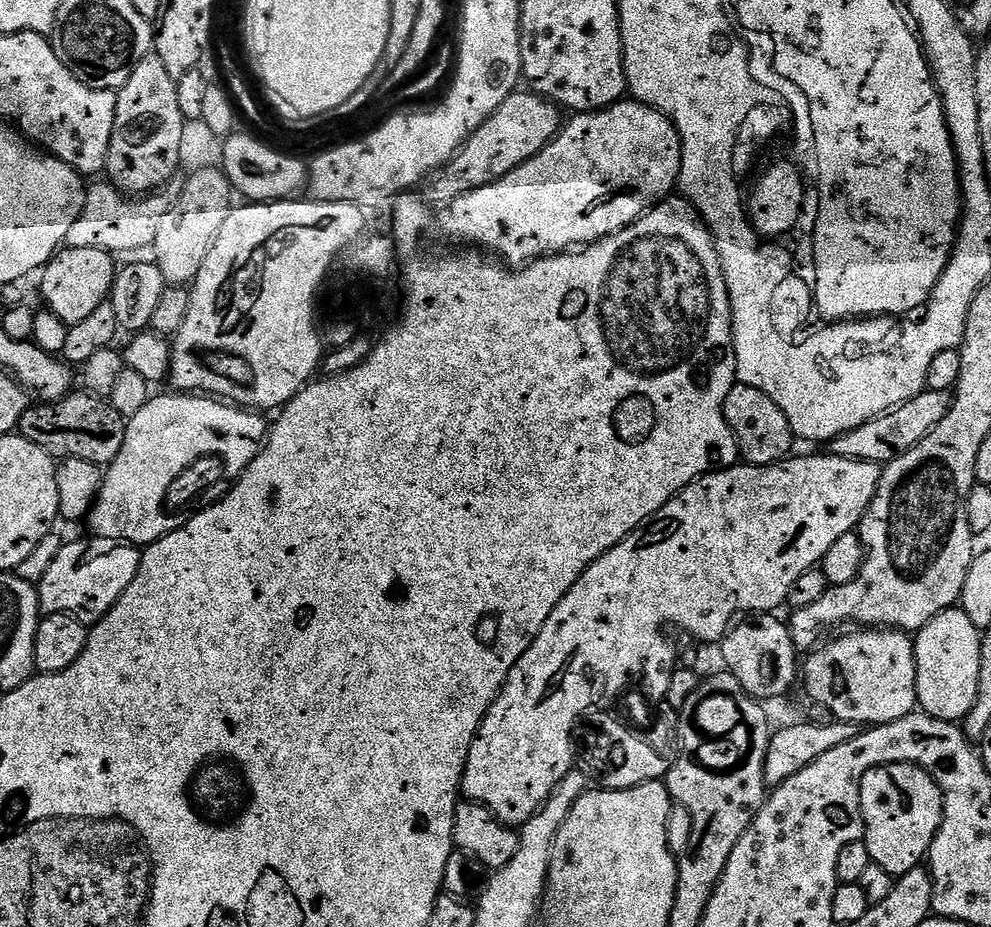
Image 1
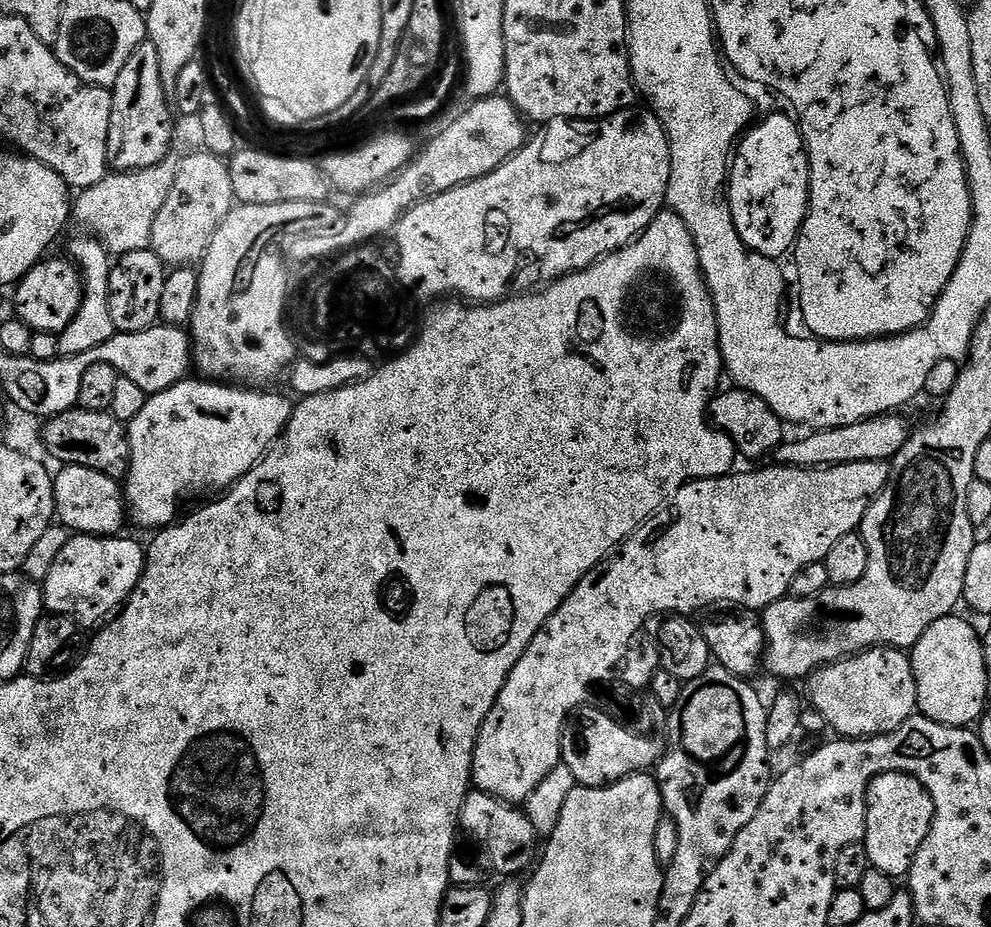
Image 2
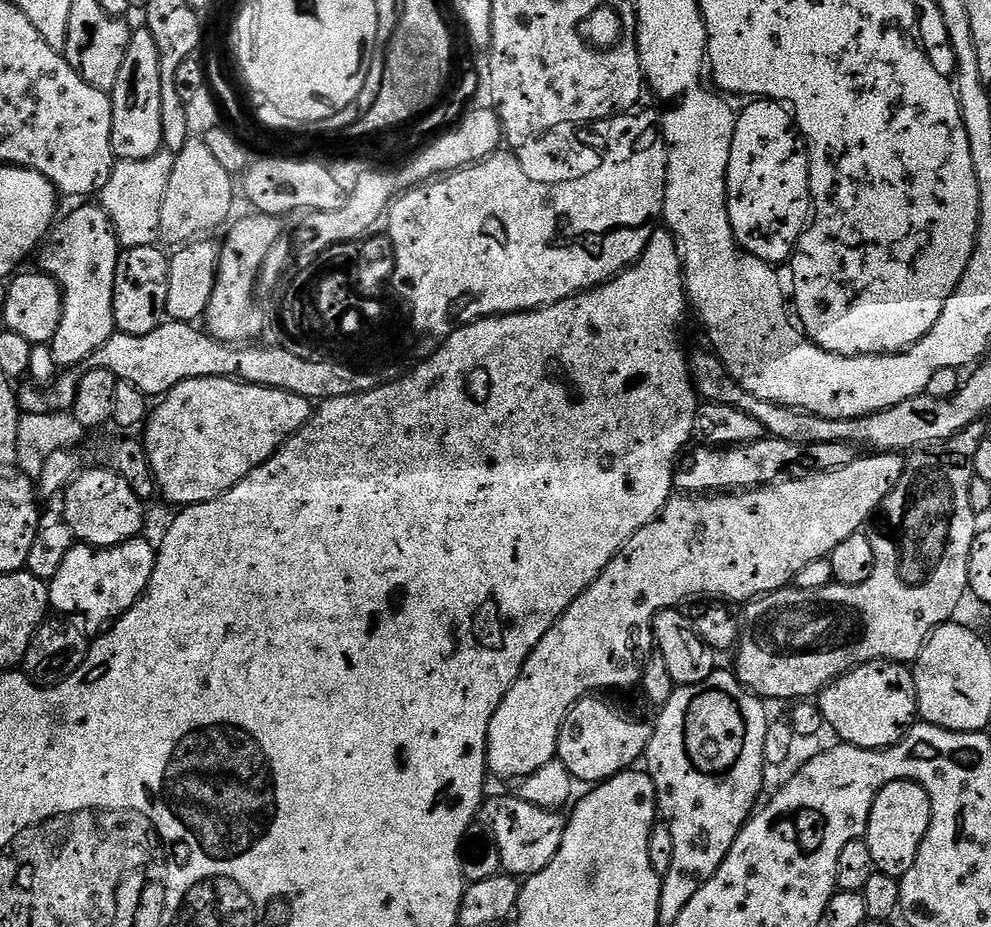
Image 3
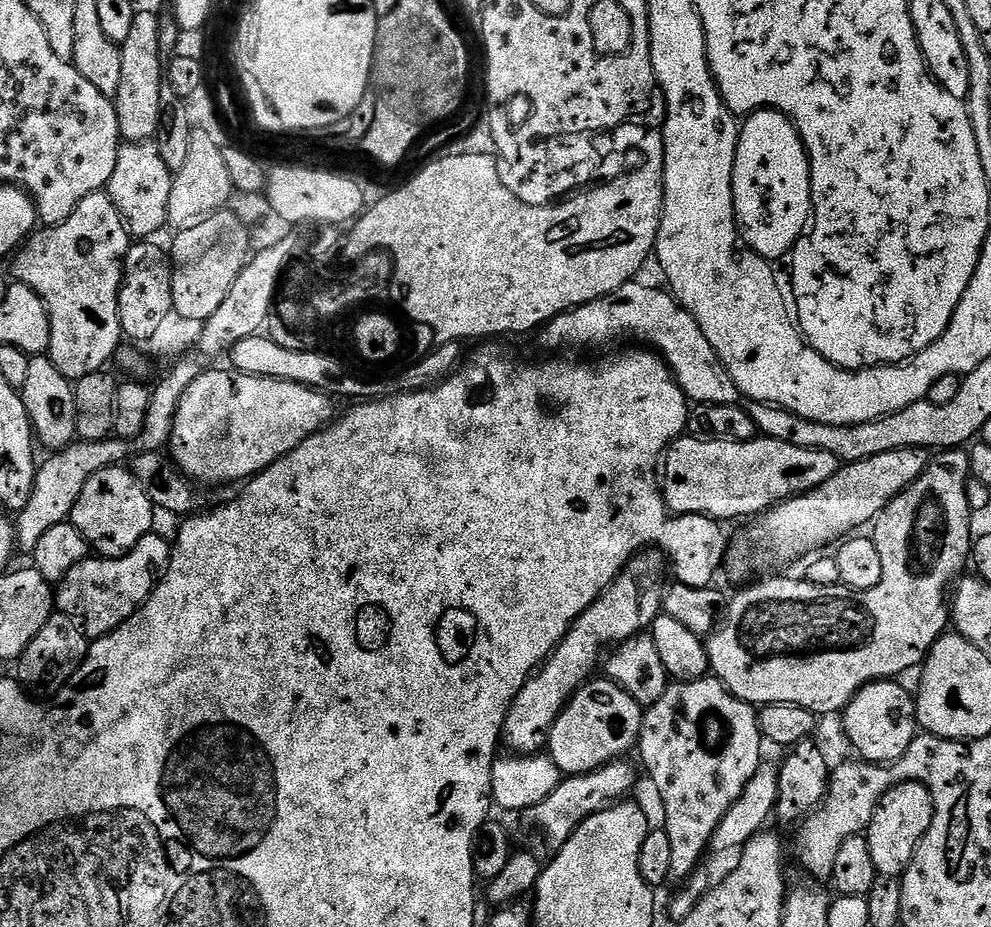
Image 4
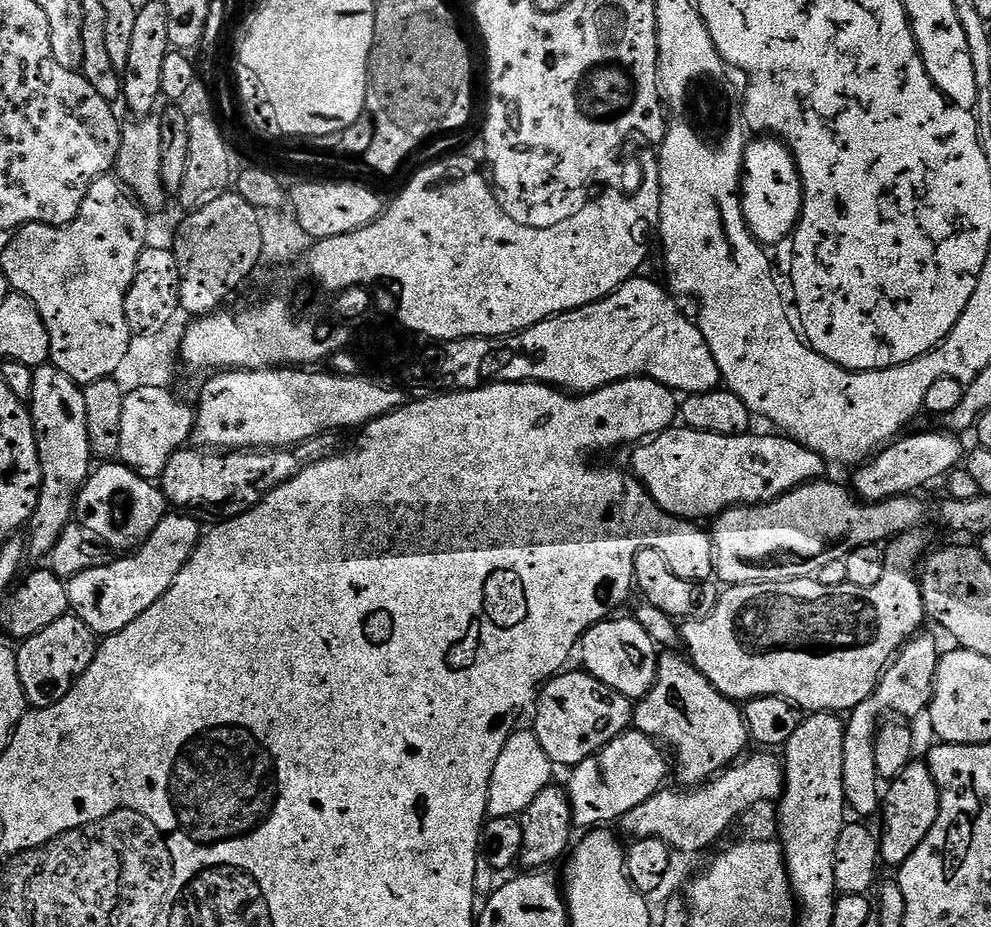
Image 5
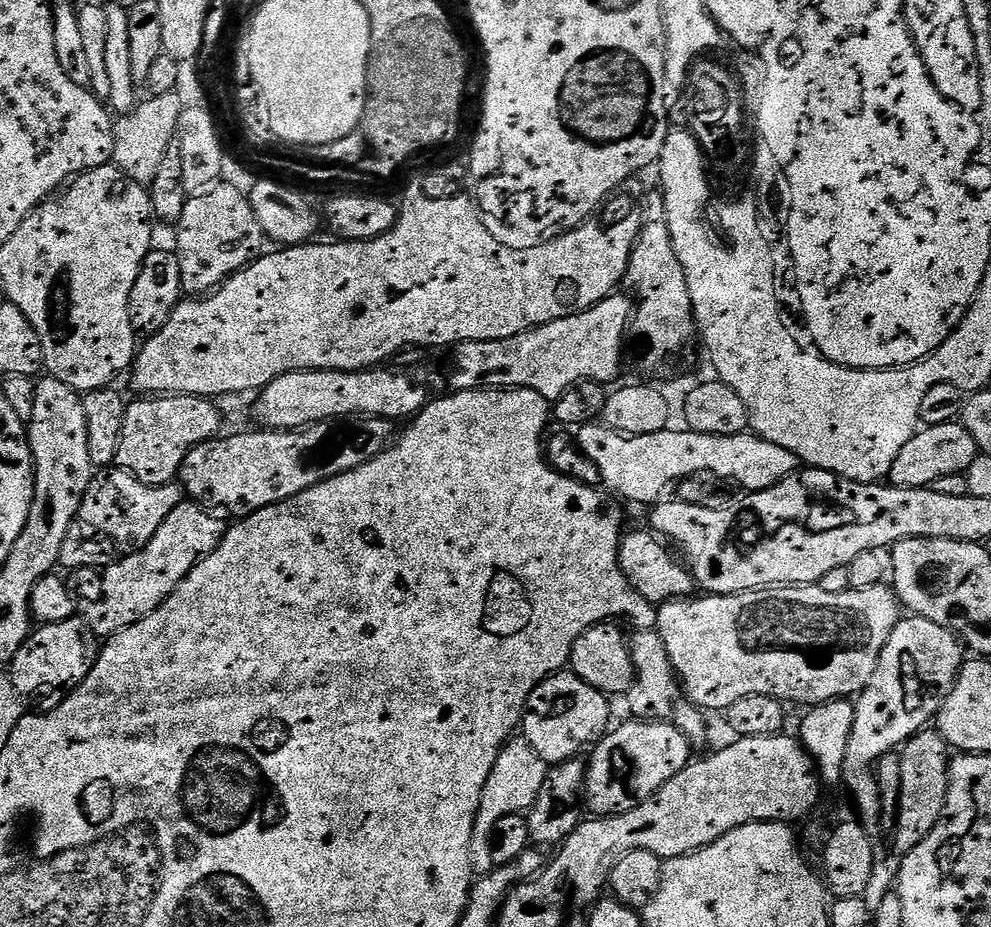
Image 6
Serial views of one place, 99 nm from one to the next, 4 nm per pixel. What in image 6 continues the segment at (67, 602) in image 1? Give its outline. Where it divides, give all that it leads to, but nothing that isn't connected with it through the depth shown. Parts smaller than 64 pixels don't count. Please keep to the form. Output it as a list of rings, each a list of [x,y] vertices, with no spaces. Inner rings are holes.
[[[181,502],[170,510],[170,518],[158,526],[158,534],[150,538],[146,547],[133,551],[128,557],[117,559],[115,564],[103,569],[100,580],[100,601],[83,609],[83,619],[96,631],[97,636],[107,638],[134,622],[146,618],[190,574],[190,570],[202,558],[206,558],[222,542],[226,524],[215,511],[195,502]]]

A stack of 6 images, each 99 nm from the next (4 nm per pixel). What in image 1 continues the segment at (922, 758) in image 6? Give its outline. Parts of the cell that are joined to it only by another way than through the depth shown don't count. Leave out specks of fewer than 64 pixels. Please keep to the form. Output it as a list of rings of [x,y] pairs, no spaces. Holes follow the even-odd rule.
[[[884,764],[881,768],[872,768],[866,774],[866,778],[862,778],[860,783],[860,809],[862,810],[862,818],[864,819],[864,845],[866,850],[870,850],[870,858],[873,864],[882,866],[882,870],[886,870],[894,877],[902,877],[910,870],[921,867],[925,863],[930,846],[934,842],[934,838],[940,829],[940,823],[944,821],[944,795],[942,790],[934,782],[934,778],[925,768],[921,768],[918,764]]]

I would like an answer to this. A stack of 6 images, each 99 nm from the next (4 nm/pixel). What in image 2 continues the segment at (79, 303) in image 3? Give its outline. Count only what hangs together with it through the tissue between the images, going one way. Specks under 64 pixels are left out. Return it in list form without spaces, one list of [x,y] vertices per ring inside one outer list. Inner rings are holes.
[[[79,235],[69,242],[67,255],[72,263],[79,267],[84,277],[84,301],[74,322],[70,322],[70,326],[66,326],[66,330],[59,333],[60,356],[86,354],[86,350],[102,346],[102,342],[106,342],[117,333],[114,321],[110,318],[110,274],[113,261],[95,236]]]

